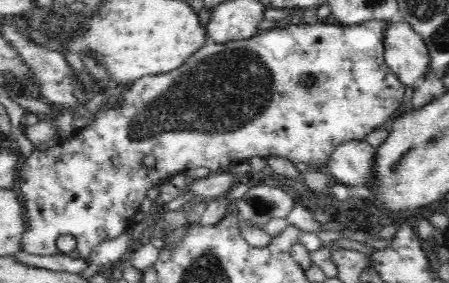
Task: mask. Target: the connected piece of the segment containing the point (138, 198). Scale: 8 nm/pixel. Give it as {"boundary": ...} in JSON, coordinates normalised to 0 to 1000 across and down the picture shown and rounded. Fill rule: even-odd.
{"boundary":[[[731,71],[697,92],[677,81],[664,85],[664,92],[646,85],[639,95],[592,102],[570,117],[570,127],[561,127],[552,141],[519,141],[501,152],[470,145],[443,170],[441,184],[432,184],[401,240],[359,265],[316,269],[294,293],[276,297],[272,325],[265,325],[267,360],[261,371],[232,367],[189,456],[167,459],[158,481],[134,491],[131,509],[102,534],[89,537],[80,527],[62,562],[47,569],[40,629],[56,707],[53,735],[58,735],[58,813],[49,827],[49,883],[89,905],[134,901],[140,894],[125,873],[125,845],[140,827],[160,827],[171,862],[154,901],[165,912],[196,915],[209,869],[272,834],[292,799],[301,795],[298,763],[310,749],[316,707],[325,700],[330,671],[339,657],[359,654],[365,636],[392,622],[399,608],[416,608],[423,594],[454,587],[470,608],[481,601],[483,611],[503,611],[510,608],[514,587],[552,572],[570,555],[592,565],[606,555],[628,555],[655,583],[675,572],[690,587],[722,594],[753,516],[766,502],[780,502],[780,495],[813,495],[824,466],[833,466],[837,452],[860,438],[873,403],[886,389],[886,375],[895,367],[902,304],[860,226],[855,198],[853,127],[857,99],[866,85],[869,78],[860,74],[824,71],[806,85],[766,92],[744,71]],[[682,269],[702,276],[693,307],[686,307],[677,290]],[[330,548],[339,548],[347,562],[345,587],[339,594],[325,590],[318,572]]]}

